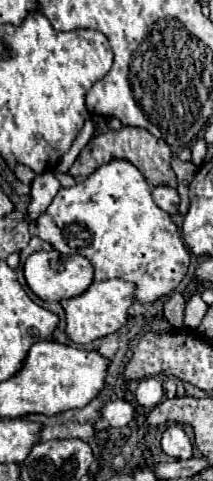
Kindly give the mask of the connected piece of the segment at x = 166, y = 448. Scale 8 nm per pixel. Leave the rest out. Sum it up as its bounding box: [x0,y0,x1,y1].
[162,423,192,459]

